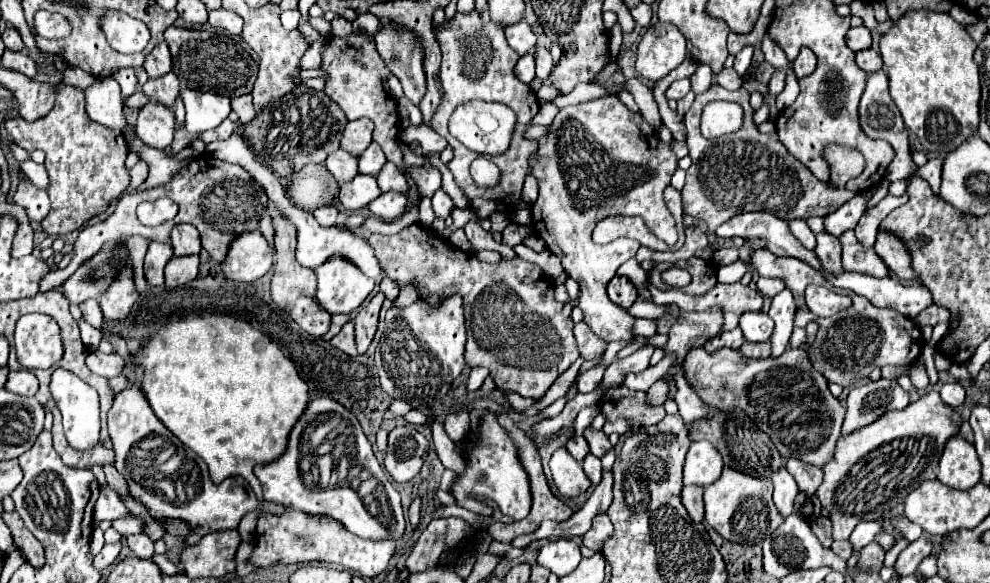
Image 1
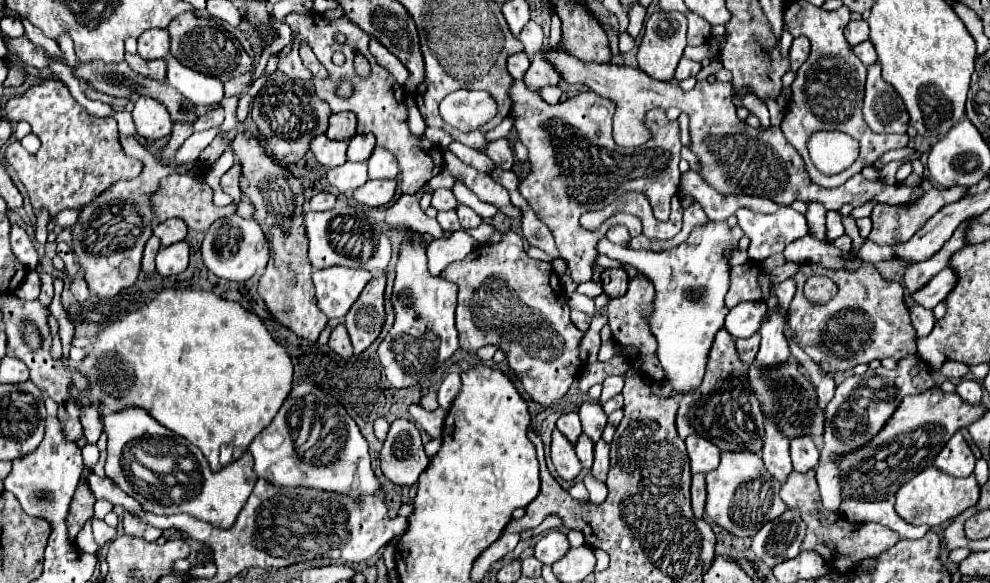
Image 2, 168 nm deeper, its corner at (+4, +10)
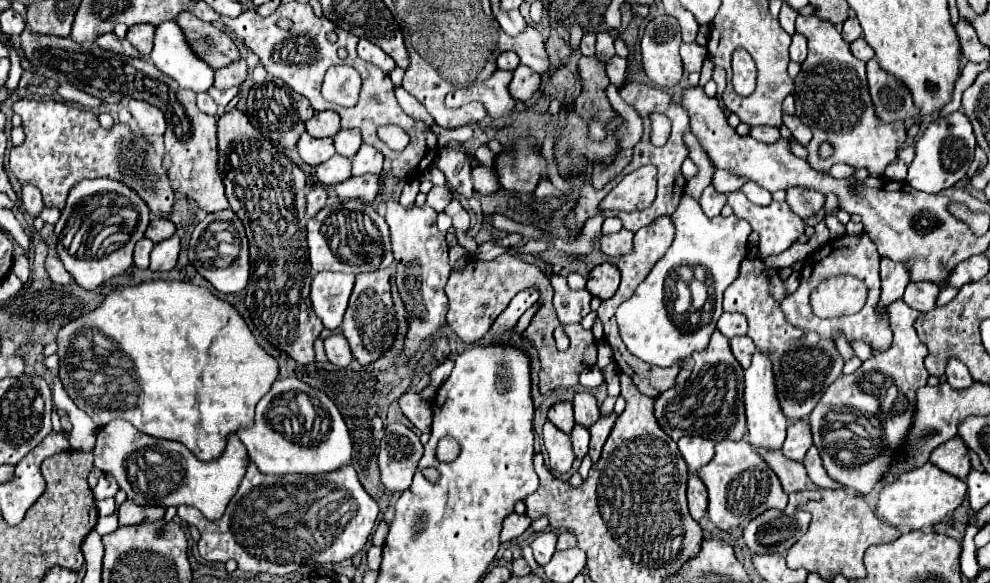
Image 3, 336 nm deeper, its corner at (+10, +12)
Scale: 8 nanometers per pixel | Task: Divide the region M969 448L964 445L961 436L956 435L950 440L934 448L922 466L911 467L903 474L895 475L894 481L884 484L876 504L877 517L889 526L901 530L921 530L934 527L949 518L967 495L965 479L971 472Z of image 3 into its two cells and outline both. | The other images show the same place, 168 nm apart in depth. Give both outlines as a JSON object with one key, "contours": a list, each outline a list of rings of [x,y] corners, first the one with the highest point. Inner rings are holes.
{"contours":[[[[956,435],[934,448],[929,456],[929,462],[936,464],[938,468],[956,476],[959,480],[965,481],[971,472],[971,459],[968,450],[969,448],[964,445],[961,436]]],[[[926,461],[922,466],[911,467],[911,470],[905,470],[903,474],[896,474],[893,482],[883,485],[875,513],[889,526],[899,527],[904,531],[921,530],[943,523],[960,506],[966,495],[965,481]]]]}

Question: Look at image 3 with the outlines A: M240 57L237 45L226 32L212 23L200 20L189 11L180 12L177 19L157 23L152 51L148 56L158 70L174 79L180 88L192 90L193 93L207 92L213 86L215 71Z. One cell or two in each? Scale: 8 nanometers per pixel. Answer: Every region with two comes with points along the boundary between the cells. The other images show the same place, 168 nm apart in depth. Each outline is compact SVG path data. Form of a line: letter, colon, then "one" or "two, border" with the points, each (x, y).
A: two, border (177, 19), (176, 23), (182, 30), (190, 47), (214, 71)

